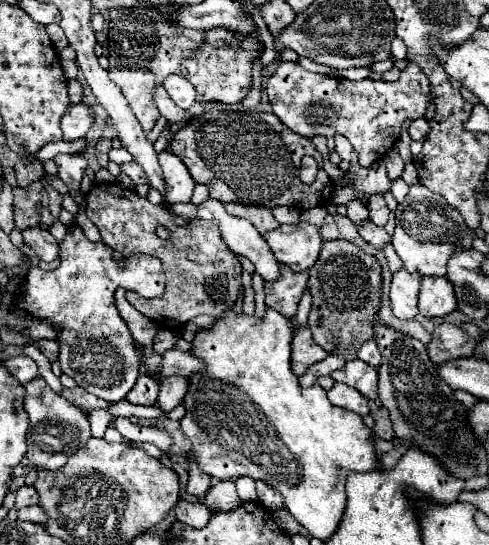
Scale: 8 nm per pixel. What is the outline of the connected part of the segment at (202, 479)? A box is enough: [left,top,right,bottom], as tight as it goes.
[186,457,212,497]

